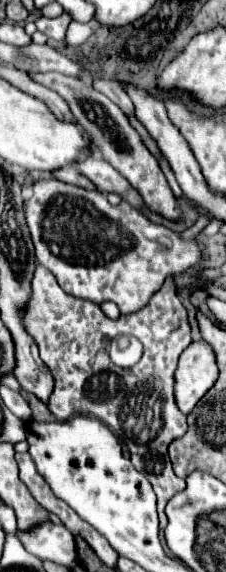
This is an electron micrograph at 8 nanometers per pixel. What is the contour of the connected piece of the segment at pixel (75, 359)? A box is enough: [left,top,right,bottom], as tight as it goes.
[23,264,191,530]

